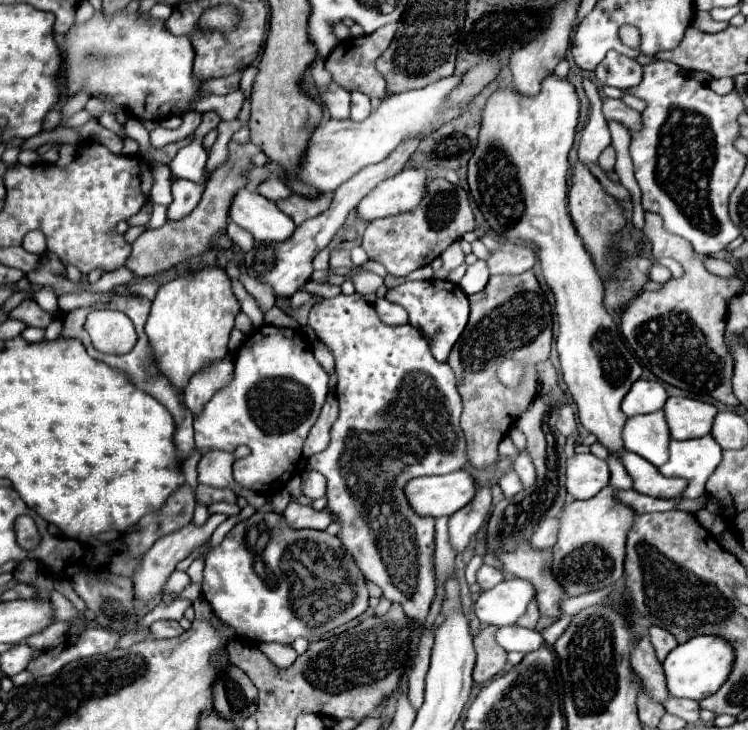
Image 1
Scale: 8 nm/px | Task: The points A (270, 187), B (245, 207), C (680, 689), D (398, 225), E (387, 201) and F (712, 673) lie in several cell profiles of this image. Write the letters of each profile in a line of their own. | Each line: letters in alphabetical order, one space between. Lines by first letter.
A
B
C F
D
E

